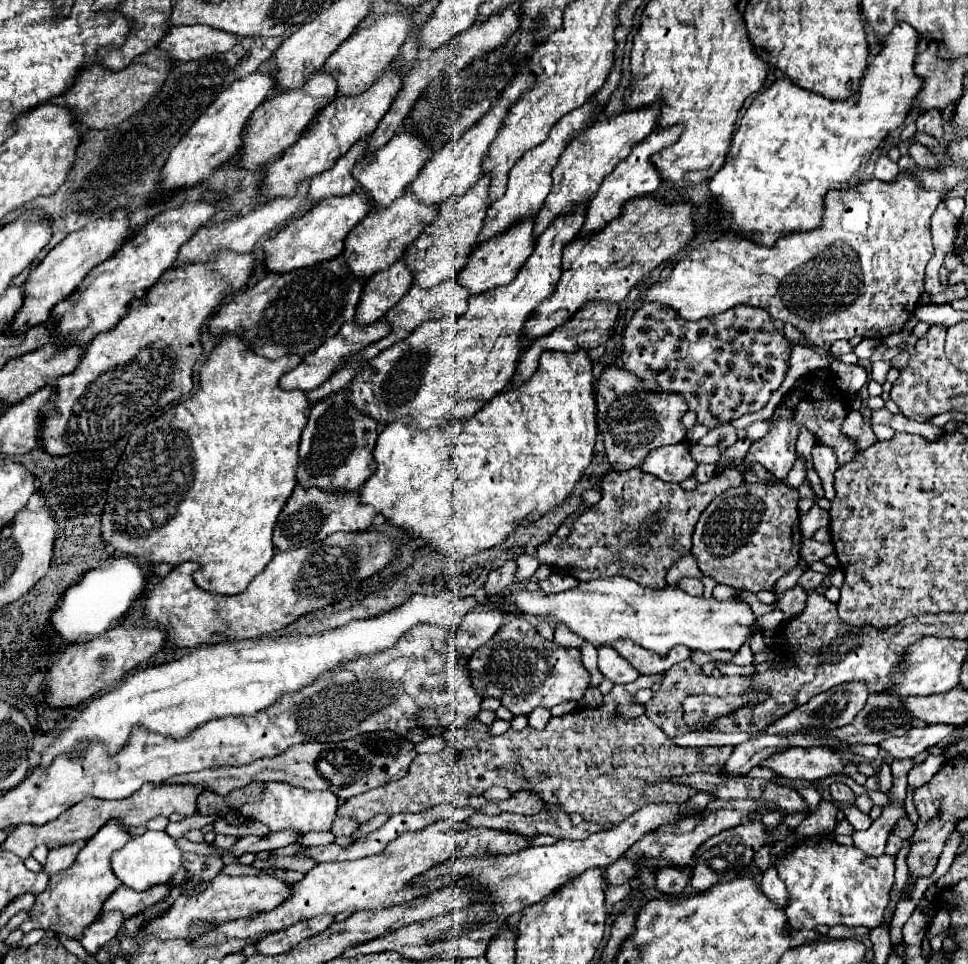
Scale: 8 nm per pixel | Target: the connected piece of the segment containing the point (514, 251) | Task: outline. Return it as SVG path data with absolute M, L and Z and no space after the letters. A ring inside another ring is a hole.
M521 221L519 225L515 225L515 229L507 231L505 235L495 237L483 245L479 245L475 249L475 253L471 253L463 271L457 275L457 281L459 281L459 285L467 285L467 291L471 295L485 293L487 289L493 289L499 285L507 285L515 279L515 273L523 267L527 257L533 253L533 247L535 247L535 243L533 243L533 221Z

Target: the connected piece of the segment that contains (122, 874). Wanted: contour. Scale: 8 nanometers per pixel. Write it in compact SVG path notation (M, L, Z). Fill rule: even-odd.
M147 831L141 837L133 837L123 849L115 851L111 857L111 869L117 879L135 891L145 891L153 885L171 881L181 865L181 851L165 831Z

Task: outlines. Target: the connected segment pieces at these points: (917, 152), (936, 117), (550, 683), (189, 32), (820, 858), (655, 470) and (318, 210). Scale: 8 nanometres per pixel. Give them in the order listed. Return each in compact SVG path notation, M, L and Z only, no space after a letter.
M921 143L911 145L909 155L915 159L915 163L917 163L921 169L929 169L929 171L939 169L939 163L935 161L935 157L933 157L933 155L929 153L929 149L927 149L927 147L923 147Z
M927 111L923 115L919 115L917 119L917 131L919 133L927 133L935 139L941 139L943 135L943 127L941 127L941 113L939 111Z
M517 615L507 617L499 633L473 653L469 671L471 685L485 697L499 699L513 715L529 715L539 705L551 709L565 701L581 701L589 687L589 671L581 661L581 651L545 641L527 619Z
M191 25L171 27L159 43L159 49L169 51L175 61L193 61L215 53L227 53L227 49L233 49L239 41L241 39L233 33L223 33L207 25Z
M815 835L805 837L793 845L787 853L779 855L775 861L781 881L787 885L789 903L785 907L787 923L793 929L815 929L817 925L845 925L845 927L867 927L875 929L883 923L883 913L889 905L889 891L893 887L895 859L891 855L871 857L857 847L845 847L833 841L833 835Z
M679 443L679 445L669 445L651 451L645 457L641 469L655 475L661 481L681 483L695 473L697 463L689 453L689 445L685 447L683 443Z
M355 189L347 197L329 197L319 201L311 211L307 211L303 217L293 219L289 225L285 225L275 237L263 243L265 263L269 273L289 273L299 267L311 267L315 263L335 259L341 253L341 245L347 237L347 233L371 211L369 199L363 191Z

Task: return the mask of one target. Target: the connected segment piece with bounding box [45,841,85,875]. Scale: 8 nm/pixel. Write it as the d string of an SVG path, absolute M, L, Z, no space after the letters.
M79 841L79 843L73 843L73 845L63 845L63 847L55 847L55 849L49 849L49 857L47 857L47 863L45 863L45 871L49 875L57 873L57 871L63 871L67 869L69 865L73 865L79 849L85 845L85 841Z

